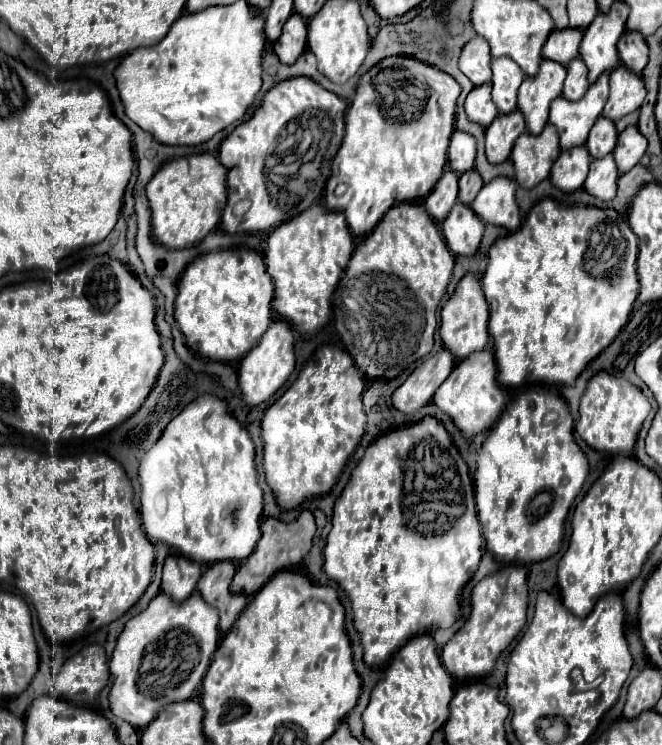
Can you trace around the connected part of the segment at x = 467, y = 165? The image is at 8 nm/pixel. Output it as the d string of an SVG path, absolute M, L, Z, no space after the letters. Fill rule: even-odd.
M455 131L449 143L449 167L457 175L471 171L475 167L475 153L475 139L469 133Z

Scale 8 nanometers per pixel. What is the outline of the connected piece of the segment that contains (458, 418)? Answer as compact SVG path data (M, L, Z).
M489 349L477 351L455 365L453 373L445 379L445 383L437 389L437 393L433 397L433 403L447 417L453 419L455 427L467 439L491 429L503 411L505 395L503 395L503 389L499 387L495 375L497 375L497 367L495 367L493 353Z

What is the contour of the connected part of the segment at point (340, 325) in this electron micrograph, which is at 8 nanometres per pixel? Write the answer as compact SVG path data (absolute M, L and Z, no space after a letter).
M403 203L391 207L371 235L355 249L347 271L333 295L333 321L347 353L363 377L373 381L391 381L405 367L421 359L433 349L433 333L437 327L437 307L447 293L455 257L449 255L445 241L433 219L421 203Z

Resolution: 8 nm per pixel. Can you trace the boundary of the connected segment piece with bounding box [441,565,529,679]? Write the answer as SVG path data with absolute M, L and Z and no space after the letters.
M507 565L499 573L485 577L473 591L471 617L441 651L441 661L447 673L457 679L481 679L489 675L503 649L527 623L527 603L527 569L523 565Z

